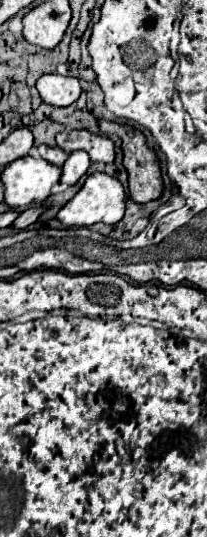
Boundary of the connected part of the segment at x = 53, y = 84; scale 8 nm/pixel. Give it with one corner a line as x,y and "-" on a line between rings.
44,74
38,78
36,88
38,88
42,100
50,106
70,106
82,94
82,86
76,76

